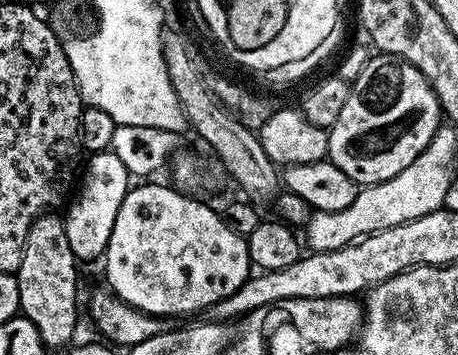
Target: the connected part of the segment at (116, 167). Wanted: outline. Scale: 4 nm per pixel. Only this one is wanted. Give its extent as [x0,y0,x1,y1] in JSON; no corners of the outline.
[63,155,130,261]

